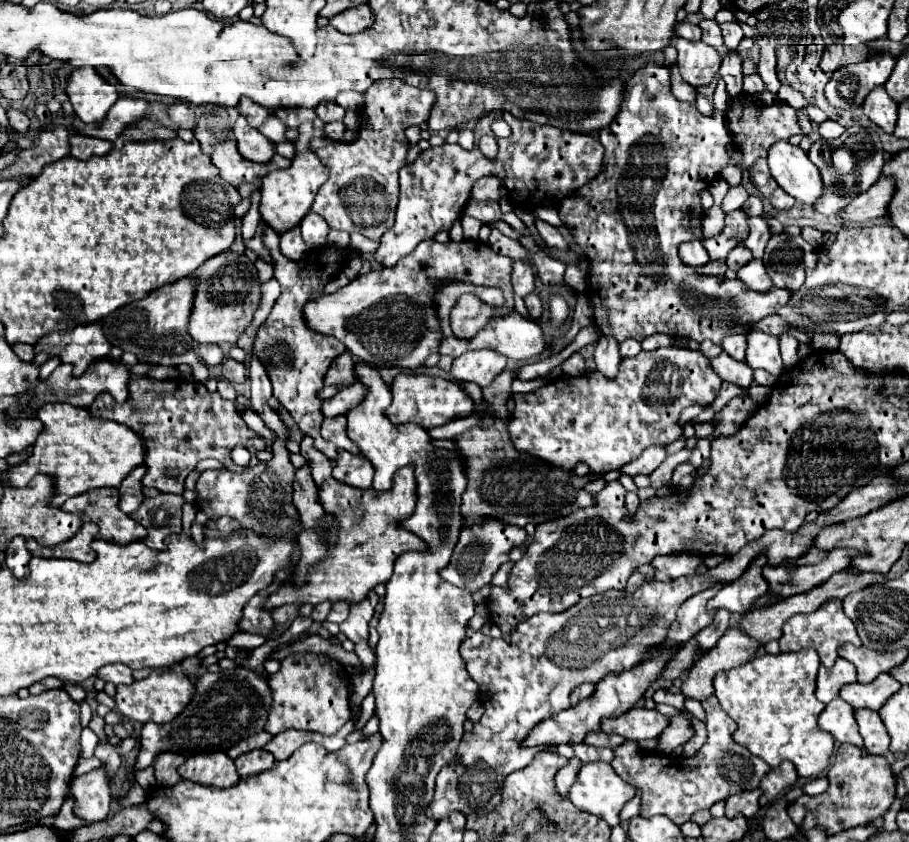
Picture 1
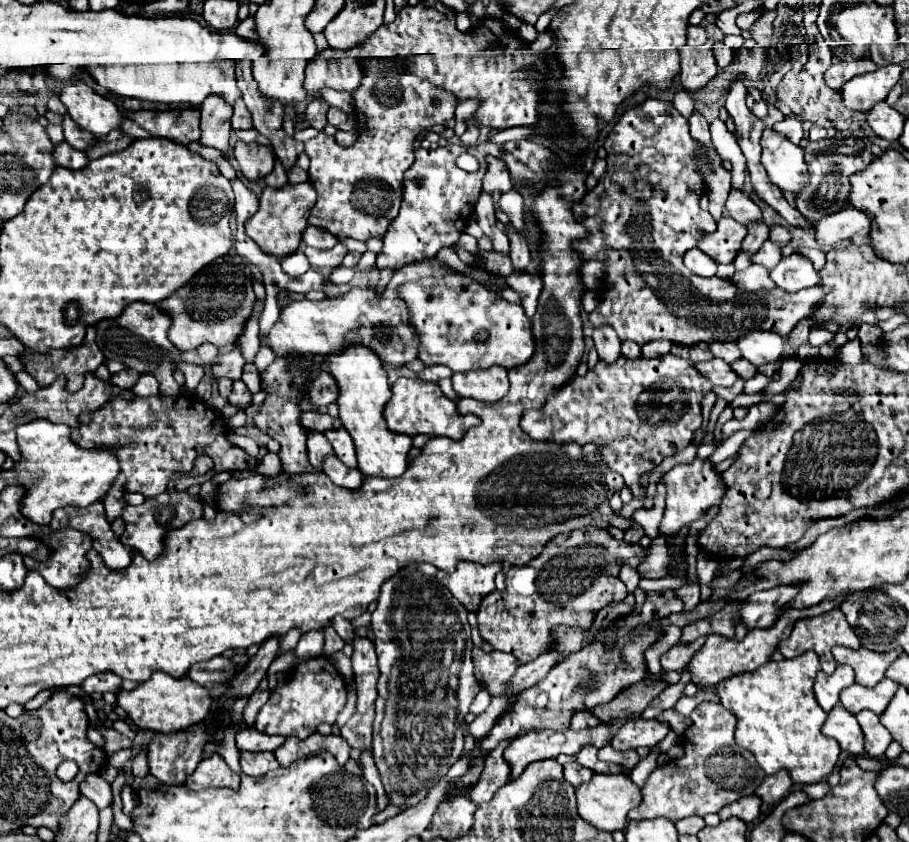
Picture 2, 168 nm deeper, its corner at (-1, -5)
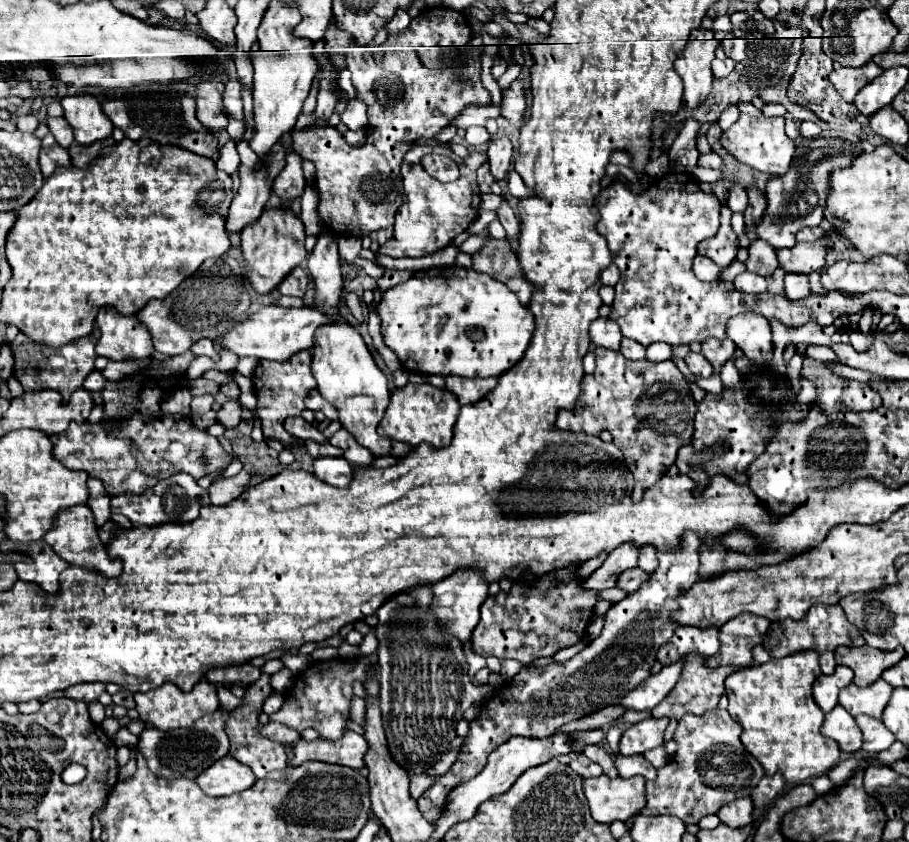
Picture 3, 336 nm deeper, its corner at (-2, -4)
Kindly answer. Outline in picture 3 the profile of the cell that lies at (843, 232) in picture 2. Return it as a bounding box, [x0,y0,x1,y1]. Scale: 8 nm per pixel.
[778,231,836,275]

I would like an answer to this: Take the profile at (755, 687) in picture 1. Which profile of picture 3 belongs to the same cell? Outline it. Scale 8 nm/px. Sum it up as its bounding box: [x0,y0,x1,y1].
[726,650,840,785]

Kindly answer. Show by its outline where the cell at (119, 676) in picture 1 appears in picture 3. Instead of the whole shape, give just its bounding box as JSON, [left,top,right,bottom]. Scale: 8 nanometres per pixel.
[64,683,106,703]

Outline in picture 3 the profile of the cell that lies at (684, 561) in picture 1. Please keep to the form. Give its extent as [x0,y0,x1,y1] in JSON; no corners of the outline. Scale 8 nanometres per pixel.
[616,567,648,593]

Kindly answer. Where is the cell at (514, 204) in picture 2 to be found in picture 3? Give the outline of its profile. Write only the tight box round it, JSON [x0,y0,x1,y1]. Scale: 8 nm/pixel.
[482,191,504,211]

